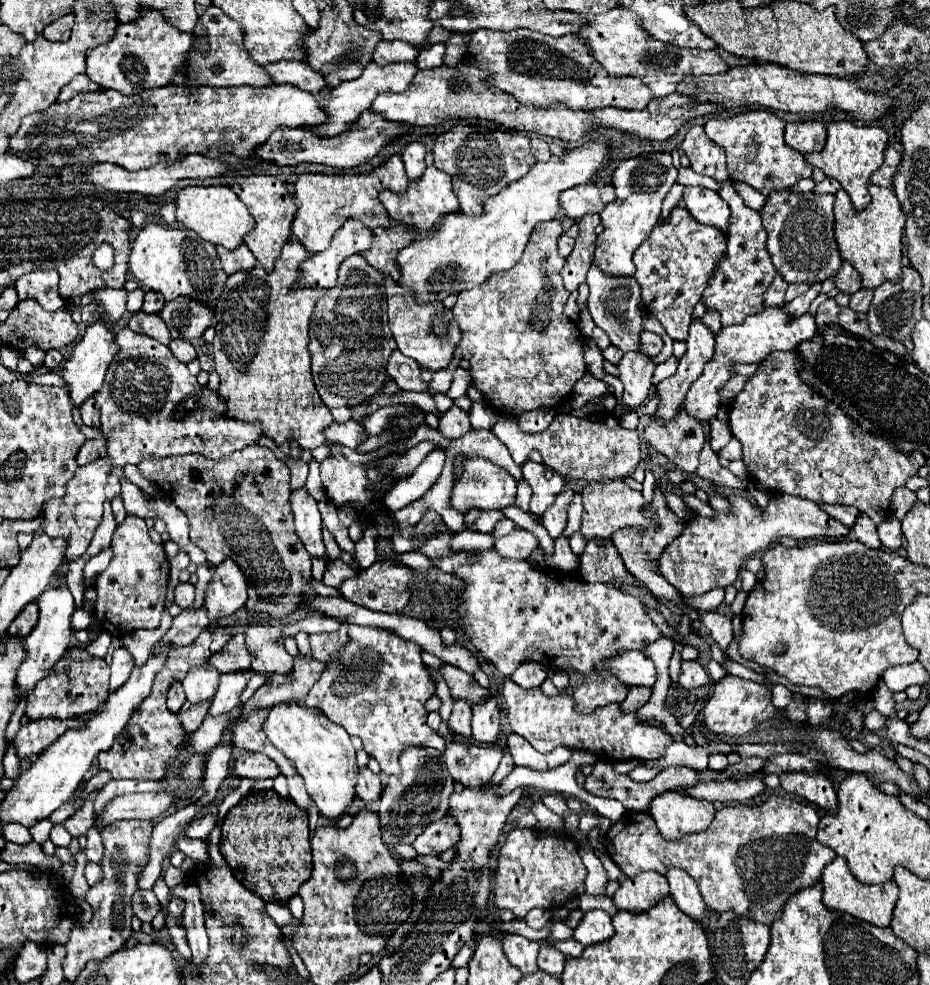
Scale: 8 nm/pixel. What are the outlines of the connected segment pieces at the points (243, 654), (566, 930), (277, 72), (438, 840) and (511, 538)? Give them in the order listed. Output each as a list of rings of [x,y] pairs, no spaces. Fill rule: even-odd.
[[[235,634],[229,644],[215,652],[209,660],[207,660],[211,666],[215,666],[221,674],[223,672],[237,672],[237,670],[249,670],[251,668],[251,662],[253,662],[253,656],[247,652],[245,648],[245,642],[243,642],[243,634]]]
[[[551,920],[551,932],[549,932],[547,940],[565,940],[565,938],[571,938],[572,936],[573,930],[569,926],[565,926],[565,922]]]
[[[275,62],[267,64],[265,68],[273,84],[295,84],[307,92],[319,92],[323,86],[327,86],[323,76],[303,62]]]
[[[441,818],[427,826],[413,842],[417,854],[441,854],[455,846],[459,840],[459,826],[453,818]]]
[[[517,528],[513,534],[497,538],[497,542],[495,542],[495,550],[499,552],[499,556],[513,558],[513,560],[529,558],[531,552],[537,546],[539,546],[539,540],[531,532],[527,532],[523,528]]]

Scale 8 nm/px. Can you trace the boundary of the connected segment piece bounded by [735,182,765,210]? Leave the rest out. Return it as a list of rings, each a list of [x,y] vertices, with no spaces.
[[[735,182],[735,190],[737,190],[737,194],[743,198],[743,202],[745,202],[749,208],[755,208],[755,210],[761,210],[761,208],[763,208],[765,196],[759,194],[759,192],[755,192],[749,184]]]

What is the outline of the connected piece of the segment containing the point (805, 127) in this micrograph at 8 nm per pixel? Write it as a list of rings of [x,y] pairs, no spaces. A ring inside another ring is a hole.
[[[805,120],[793,122],[785,128],[785,144],[797,152],[819,152],[825,142],[825,124],[823,120]]]

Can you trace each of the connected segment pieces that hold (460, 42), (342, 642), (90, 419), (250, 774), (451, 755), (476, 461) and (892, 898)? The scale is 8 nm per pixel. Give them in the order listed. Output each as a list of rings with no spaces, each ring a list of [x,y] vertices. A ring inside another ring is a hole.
[[[451,32],[445,42],[447,52],[443,54],[443,66],[455,66],[463,60],[471,44],[471,32]]]
[[[343,624],[339,630],[335,632],[325,632],[325,634],[311,634],[309,636],[309,644],[311,644],[311,656],[319,662],[327,662],[333,660],[341,648],[345,648],[349,644],[349,636],[347,636],[349,628],[347,624]]]
[[[95,398],[87,400],[87,404],[83,404],[81,408],[81,418],[87,426],[99,426],[99,408],[95,404]]]
[[[257,752],[241,754],[233,762],[233,770],[241,778],[269,778],[269,776],[279,774],[279,766],[271,758],[259,756]]]
[[[453,740],[447,744],[443,760],[455,780],[465,786],[479,786],[489,782],[495,774],[501,762],[501,748]]]
[[[465,458],[465,470],[461,480],[457,480],[453,486],[451,504],[461,512],[467,512],[469,508],[475,506],[481,510],[503,510],[515,504],[515,492],[517,492],[517,482],[507,470],[495,466],[485,458]]]
[[[837,856],[825,870],[821,876],[823,882],[823,904],[827,904],[833,910],[839,912],[849,912],[855,918],[861,918],[869,924],[875,926],[889,926],[891,918],[893,918],[893,910],[897,904],[897,894],[899,888],[893,880],[883,882],[879,886],[875,884],[859,884],[859,880],[855,880],[851,876],[851,870],[847,868],[847,860],[843,860],[843,856]]]

